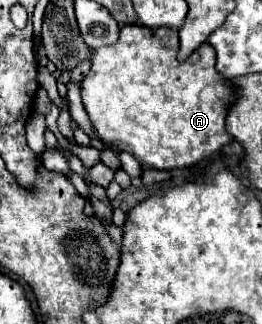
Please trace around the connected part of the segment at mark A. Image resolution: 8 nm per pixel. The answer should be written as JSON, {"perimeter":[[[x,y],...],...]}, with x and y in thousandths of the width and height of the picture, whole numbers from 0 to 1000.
{"perimeter":[[[469,77],[454,120],[431,139],[347,164],[347,213],[309,250],[309,306],[370,423],[492,466],[538,509],[622,528],[714,522],[798,497],[889,435],[859,398],[889,275],[821,213],[821,151],[798,133],[775,133],[698,194],[676,188],[676,157],[676,90],[538,90],[538,77]]]}

